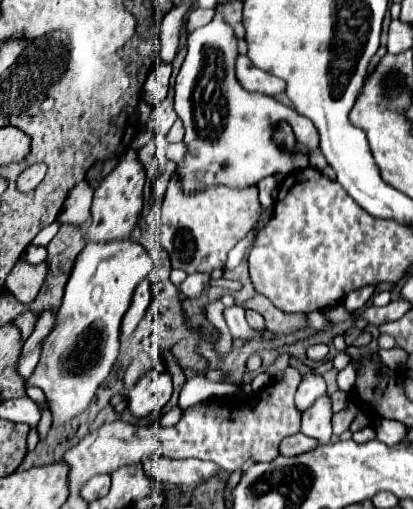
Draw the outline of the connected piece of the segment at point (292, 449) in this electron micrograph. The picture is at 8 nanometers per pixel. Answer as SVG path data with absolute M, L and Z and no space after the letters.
M295 433L295 435L287 437L287 439L283 439L283 443L281 443L279 451L281 451L281 455L287 455L287 457L295 457L295 455L307 453L309 449L315 449L317 445L319 445L319 441L317 441L317 439L313 441L311 437L303 435L303 433Z

